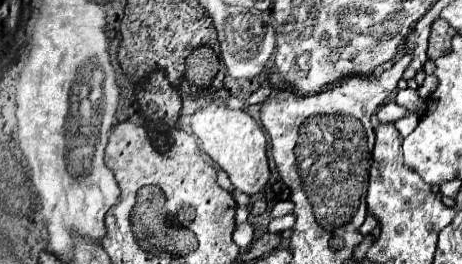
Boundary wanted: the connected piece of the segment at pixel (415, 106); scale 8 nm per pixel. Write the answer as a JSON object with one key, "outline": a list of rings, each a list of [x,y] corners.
{"outline":[[[402,89],[396,93],[396,103],[402,105],[410,115],[418,115],[426,107],[426,99],[418,95],[416,89]]]}

